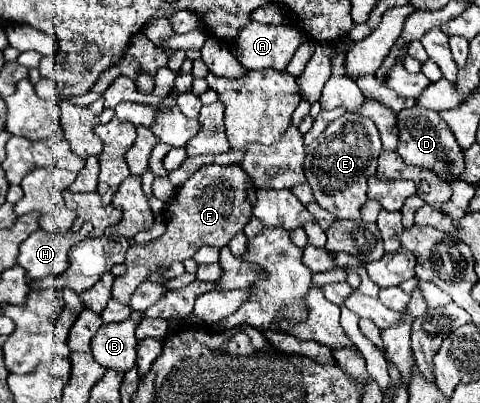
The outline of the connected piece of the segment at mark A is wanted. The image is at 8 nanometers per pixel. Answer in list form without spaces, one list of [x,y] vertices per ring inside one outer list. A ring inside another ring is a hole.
[[[252,21],[248,27],[240,31],[236,41],[232,43],[232,53],[246,69],[278,69],[286,73],[286,65],[290,63],[294,51],[304,43],[304,35],[294,25],[264,25]]]

